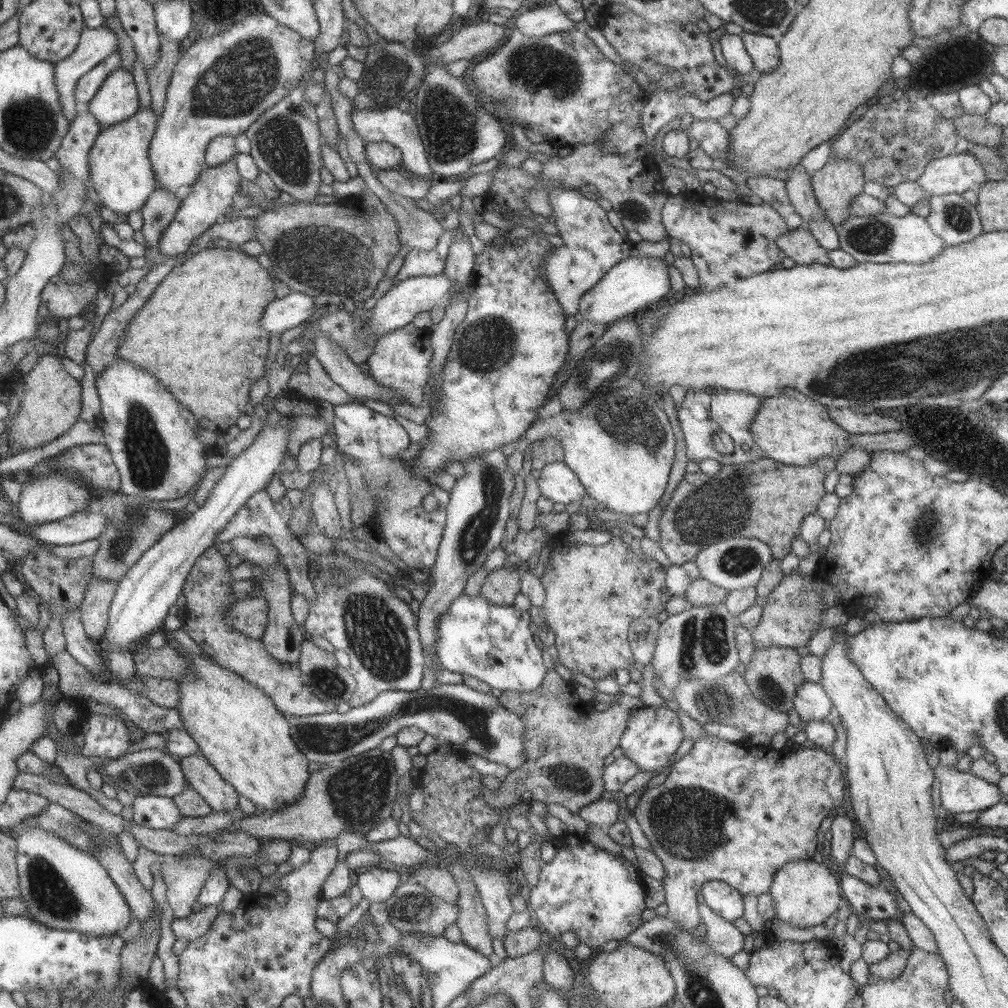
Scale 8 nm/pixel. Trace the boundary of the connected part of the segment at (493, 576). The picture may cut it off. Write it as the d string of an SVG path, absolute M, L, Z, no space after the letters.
M501 566L488 572L479 595L496 605L512 605L515 594L520 592L519 571Z

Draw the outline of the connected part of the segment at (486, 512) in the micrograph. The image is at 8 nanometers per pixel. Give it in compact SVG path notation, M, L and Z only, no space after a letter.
M499 449L479 454L475 458L459 460L460 462L463 465L464 474L458 479L455 478L454 485L448 492L449 502L445 506L445 524L441 540L433 566L430 566L428 570L433 584L429 586L424 599L420 602L416 622L422 652L425 656L425 665L429 666L428 662L433 660L433 665L429 666L433 676L443 671L435 655L437 620L443 612L447 612L449 604L459 594L463 594L467 578L482 567L485 556L505 541L504 526L509 520L509 496L513 492L515 473L507 467L505 456Z

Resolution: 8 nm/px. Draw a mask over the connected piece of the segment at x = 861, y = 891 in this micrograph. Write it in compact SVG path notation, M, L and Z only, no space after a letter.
M843 873L839 880L842 898L849 902L851 913L862 921L899 920L895 894L897 890L887 879L879 878L879 884L867 884L854 876Z

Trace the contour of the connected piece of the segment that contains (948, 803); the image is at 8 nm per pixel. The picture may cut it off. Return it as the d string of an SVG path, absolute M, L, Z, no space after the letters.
M937 765L933 775L940 782L941 806L947 813L980 812L1004 800L995 784L961 772L955 765Z

